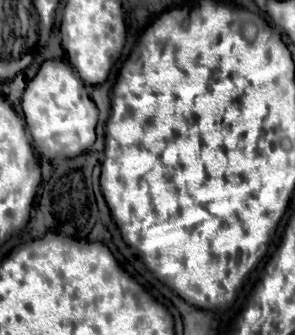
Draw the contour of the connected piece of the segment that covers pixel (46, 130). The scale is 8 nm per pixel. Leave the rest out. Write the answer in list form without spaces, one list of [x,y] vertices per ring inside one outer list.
[[[46,59],[38,73],[28,81],[22,95],[22,109],[34,145],[46,159],[56,155],[76,157],[94,143],[94,127],[98,121],[98,107],[88,97],[84,81],[76,77],[76,69],[66,59]]]

